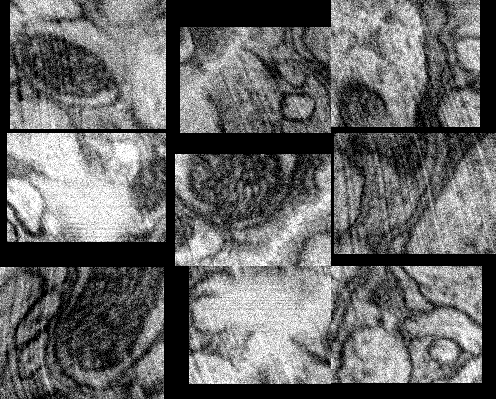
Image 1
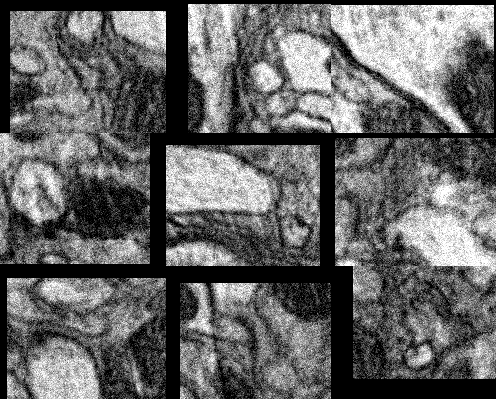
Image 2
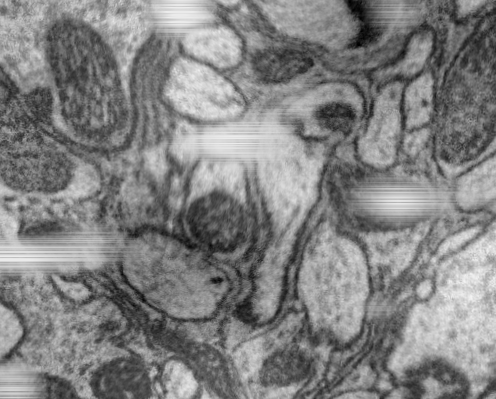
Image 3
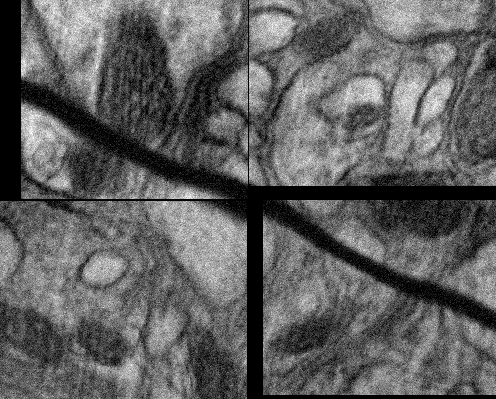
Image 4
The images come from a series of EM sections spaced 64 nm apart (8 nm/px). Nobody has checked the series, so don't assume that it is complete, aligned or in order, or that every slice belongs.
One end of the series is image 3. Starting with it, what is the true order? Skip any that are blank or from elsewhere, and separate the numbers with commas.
3, 4, 1, 2

